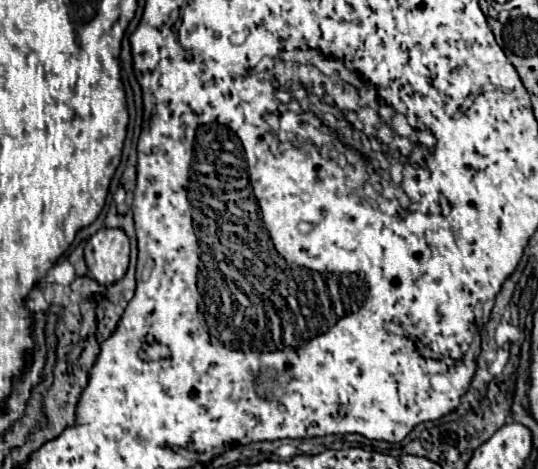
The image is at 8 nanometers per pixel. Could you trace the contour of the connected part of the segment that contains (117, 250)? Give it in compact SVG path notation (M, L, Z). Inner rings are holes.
M102 227L86 241L84 259L90 277L94 277L100 285L116 283L128 269L130 245L126 233L122 229Z

